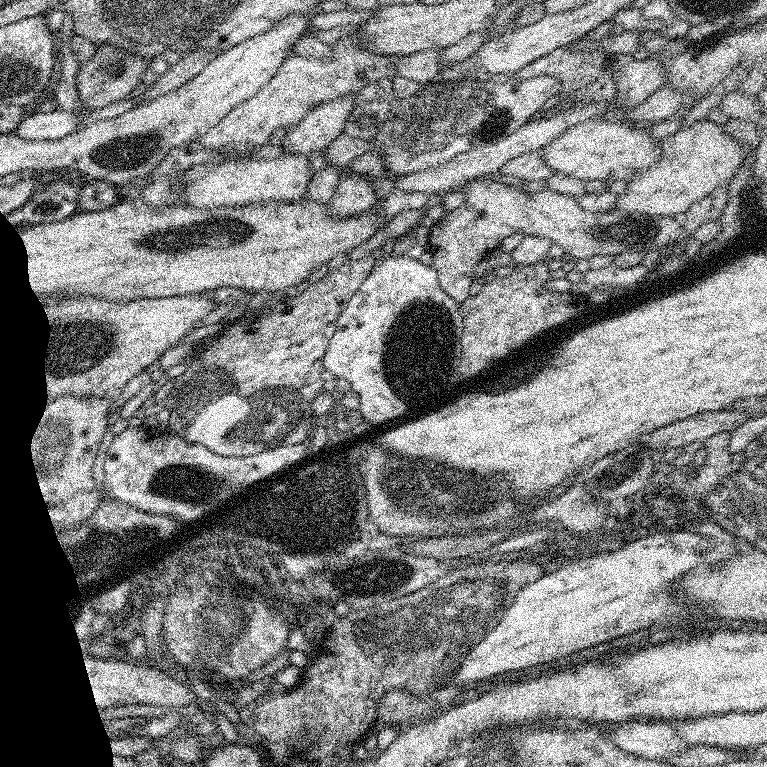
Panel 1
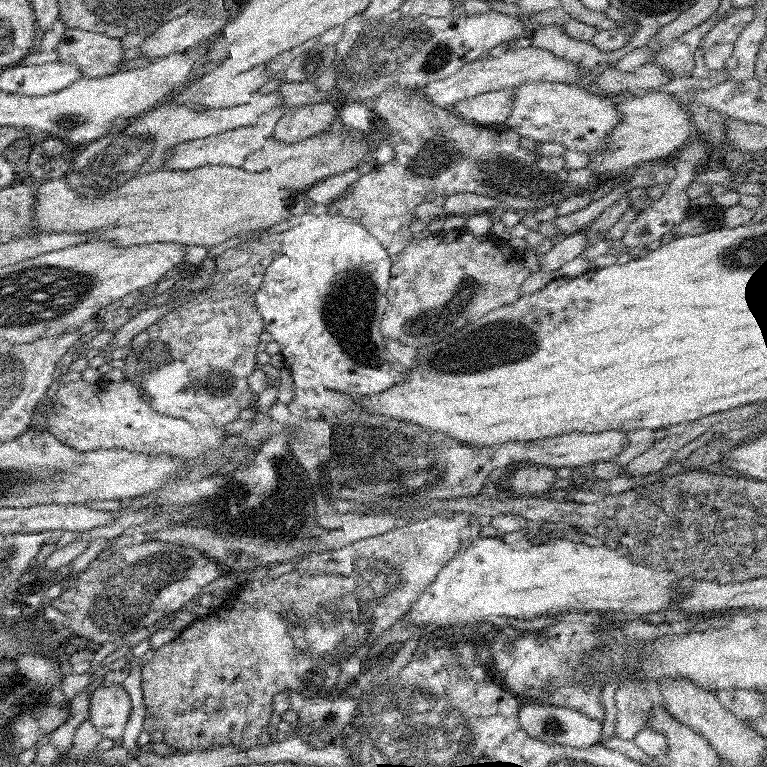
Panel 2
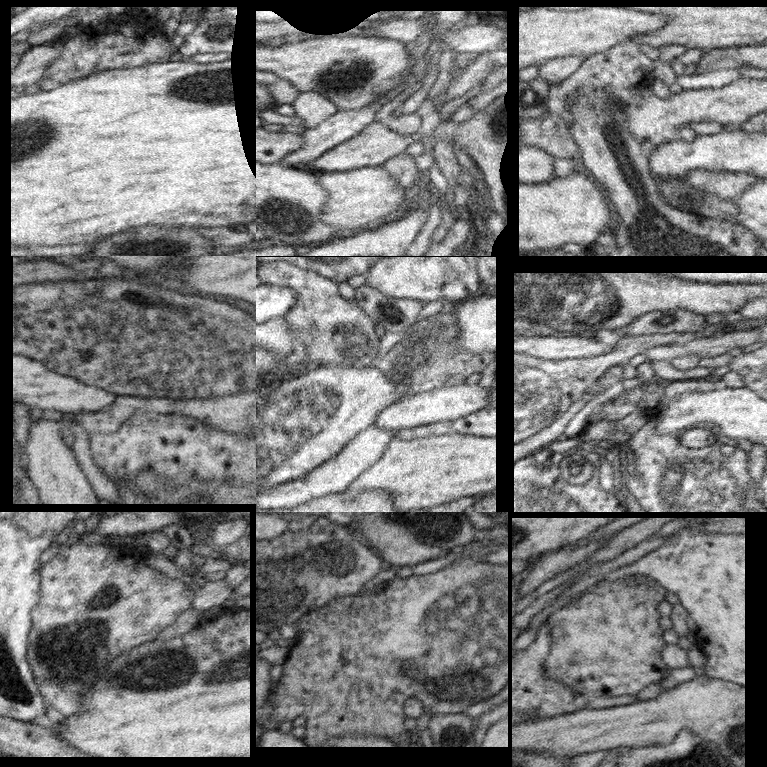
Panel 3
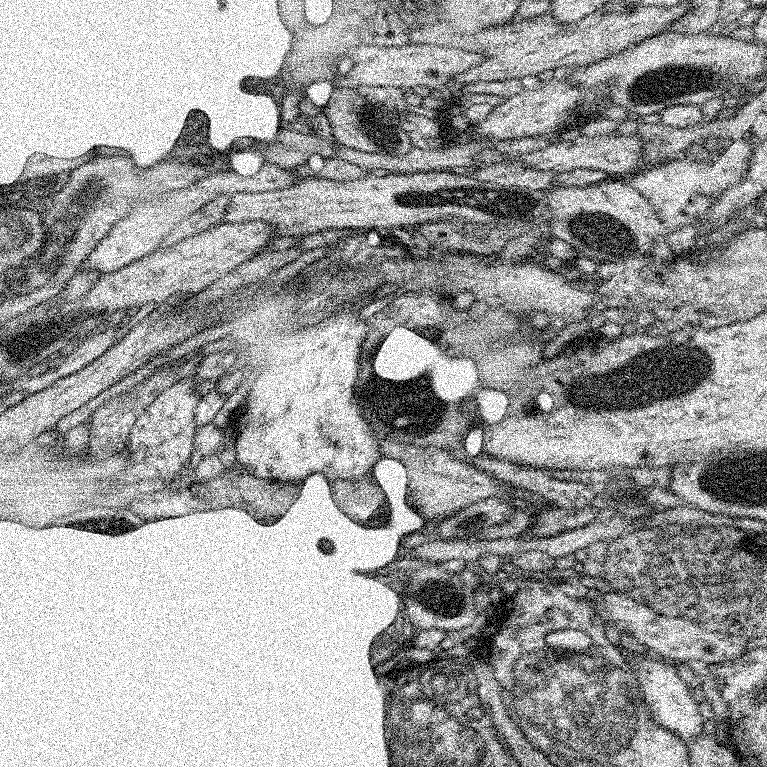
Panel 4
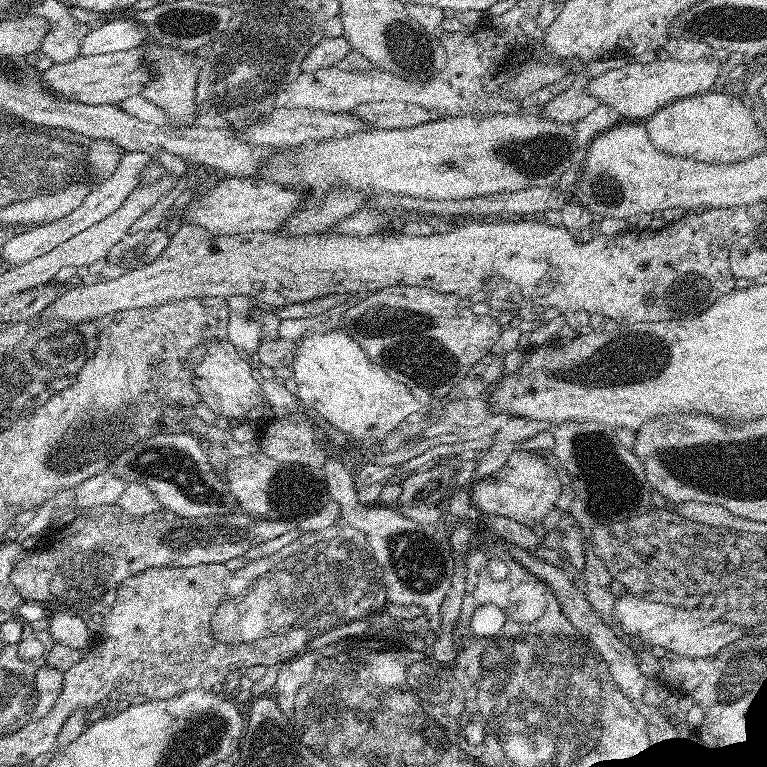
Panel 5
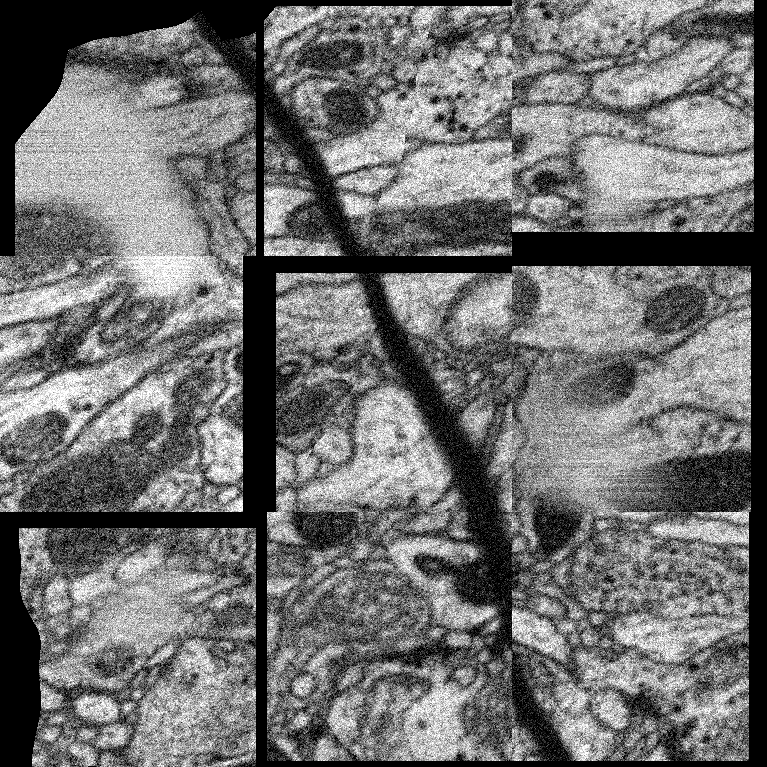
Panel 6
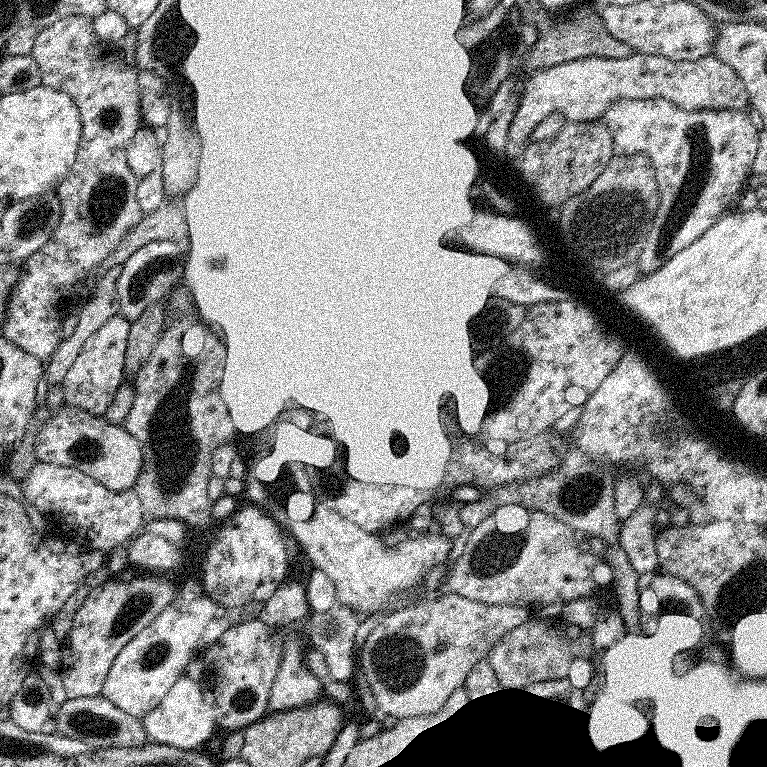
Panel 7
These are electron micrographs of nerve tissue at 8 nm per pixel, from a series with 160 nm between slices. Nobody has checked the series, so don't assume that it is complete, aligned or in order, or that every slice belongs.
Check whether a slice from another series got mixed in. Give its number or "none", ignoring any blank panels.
7

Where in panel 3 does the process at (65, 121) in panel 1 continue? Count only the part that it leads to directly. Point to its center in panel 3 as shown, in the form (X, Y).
(258, 304)

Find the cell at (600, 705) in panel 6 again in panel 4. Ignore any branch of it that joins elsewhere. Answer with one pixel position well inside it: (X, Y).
(712, 764)

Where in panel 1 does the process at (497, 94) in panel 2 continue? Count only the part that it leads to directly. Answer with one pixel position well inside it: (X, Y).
(529, 166)

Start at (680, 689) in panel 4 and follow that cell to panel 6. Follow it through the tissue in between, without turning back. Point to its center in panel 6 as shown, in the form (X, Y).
(518, 624)

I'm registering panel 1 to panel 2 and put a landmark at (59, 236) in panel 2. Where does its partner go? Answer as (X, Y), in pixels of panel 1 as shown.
(116, 274)

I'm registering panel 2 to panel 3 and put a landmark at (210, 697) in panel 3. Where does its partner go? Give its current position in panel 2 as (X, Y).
(551, 368)

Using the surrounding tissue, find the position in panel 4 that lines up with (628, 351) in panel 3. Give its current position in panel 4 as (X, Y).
(466, 552)

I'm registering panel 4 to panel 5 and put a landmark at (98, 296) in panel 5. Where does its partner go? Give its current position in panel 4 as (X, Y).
(57, 394)

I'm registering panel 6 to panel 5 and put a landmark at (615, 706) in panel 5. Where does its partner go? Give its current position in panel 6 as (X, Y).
(582, 723)

